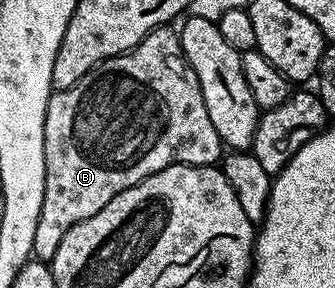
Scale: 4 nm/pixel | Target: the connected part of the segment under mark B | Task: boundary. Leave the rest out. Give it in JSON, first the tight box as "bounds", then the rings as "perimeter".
{"bounds":[32,25,221,264],"perimeter":[[[172,25],[155,27],[131,51],[98,64],[71,89],[53,91],[48,98],[44,118],[44,192],[38,225],[34,225],[32,255],[41,263],[51,264],[64,234],[78,221],[94,217],[102,205],[110,205],[118,193],[175,163],[210,167],[221,155],[218,129],[214,129],[210,113],[206,113],[198,77],[184,60],[177,28]]]}

